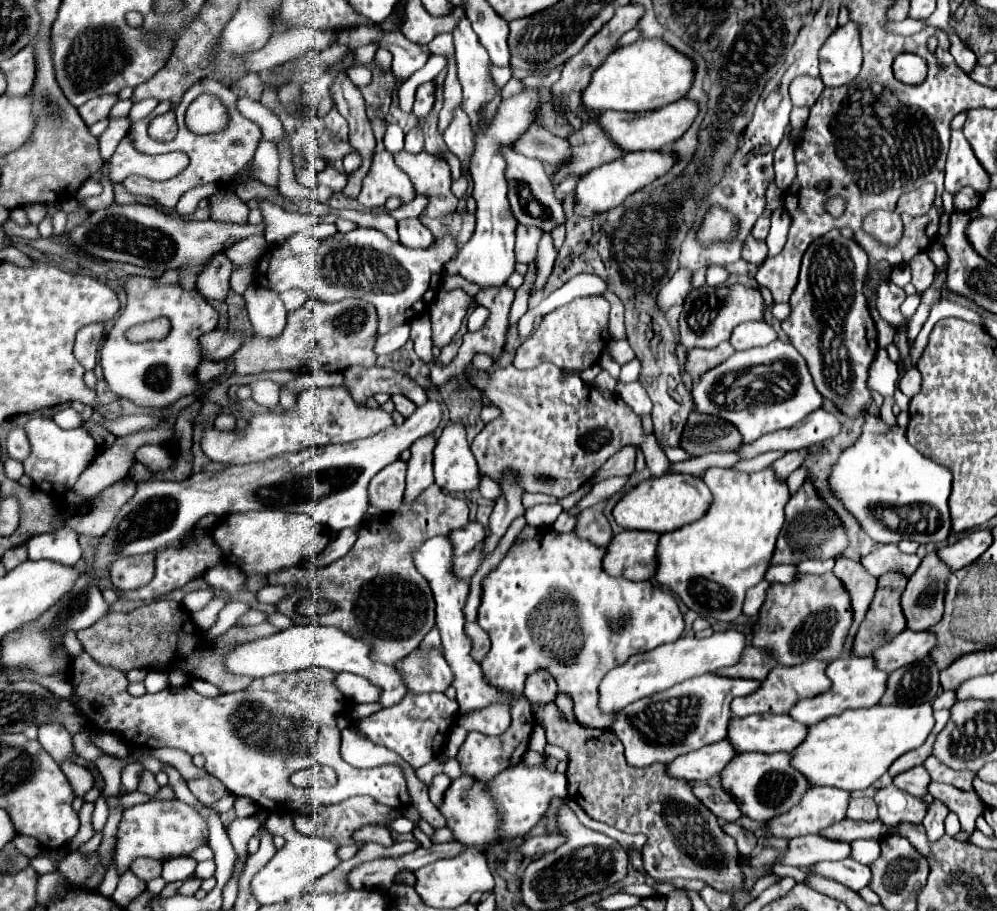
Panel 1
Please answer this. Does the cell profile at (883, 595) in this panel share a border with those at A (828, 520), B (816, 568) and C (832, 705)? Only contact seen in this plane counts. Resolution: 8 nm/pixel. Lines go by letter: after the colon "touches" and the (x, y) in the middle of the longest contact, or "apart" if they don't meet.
A: apart
B: apart
C: touches (860, 655)

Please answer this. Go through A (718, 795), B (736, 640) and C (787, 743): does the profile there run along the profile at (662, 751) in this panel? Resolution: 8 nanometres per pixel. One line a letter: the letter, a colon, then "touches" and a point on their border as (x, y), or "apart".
A: apart
B: touches (664, 690)
C: touches (726, 728)

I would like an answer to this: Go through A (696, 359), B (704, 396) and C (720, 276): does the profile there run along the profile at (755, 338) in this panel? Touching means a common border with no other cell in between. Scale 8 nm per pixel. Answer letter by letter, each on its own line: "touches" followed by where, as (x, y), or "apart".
A: touches (732, 346)
B: touches (756, 346)
C: apart

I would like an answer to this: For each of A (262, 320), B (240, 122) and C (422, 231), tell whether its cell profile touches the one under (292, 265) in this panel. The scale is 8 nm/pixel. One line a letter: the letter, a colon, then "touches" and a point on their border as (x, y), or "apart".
A: touches (266, 288)
B: apart
C: touches (416, 248)

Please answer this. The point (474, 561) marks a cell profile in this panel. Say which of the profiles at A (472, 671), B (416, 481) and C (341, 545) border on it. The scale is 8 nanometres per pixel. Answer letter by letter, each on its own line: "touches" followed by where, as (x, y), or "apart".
A: touches (455, 571)
B: apart
C: apart

